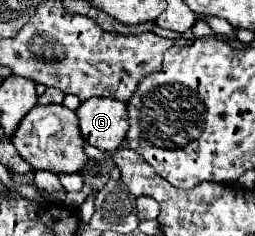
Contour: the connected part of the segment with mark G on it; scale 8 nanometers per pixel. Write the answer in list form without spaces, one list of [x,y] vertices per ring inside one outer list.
[[[91,98],[75,110],[81,136],[103,152],[115,152],[129,130],[127,106],[121,100]]]

